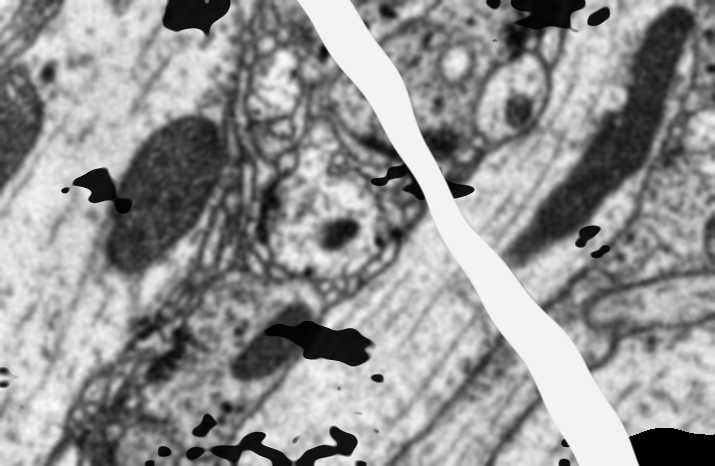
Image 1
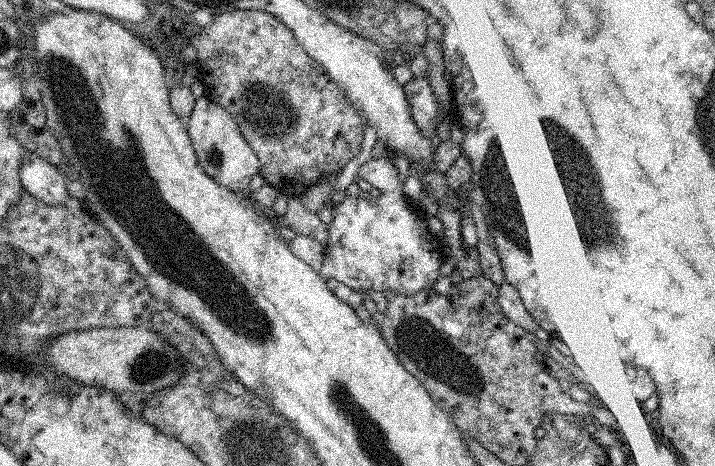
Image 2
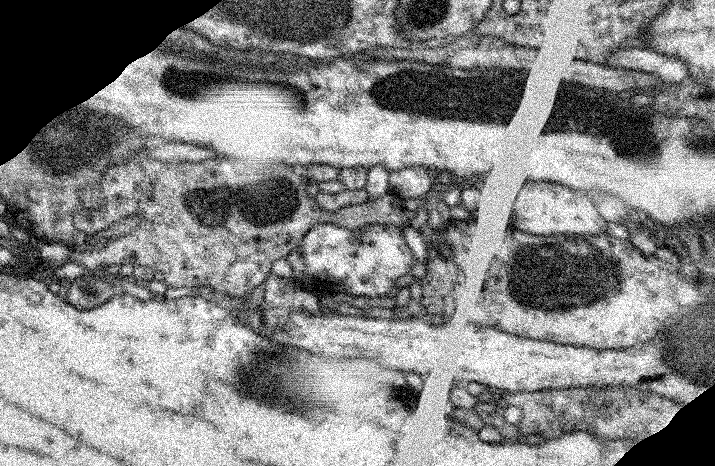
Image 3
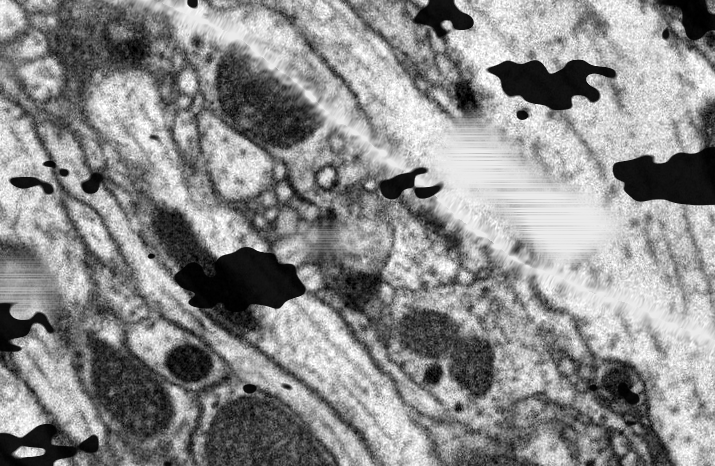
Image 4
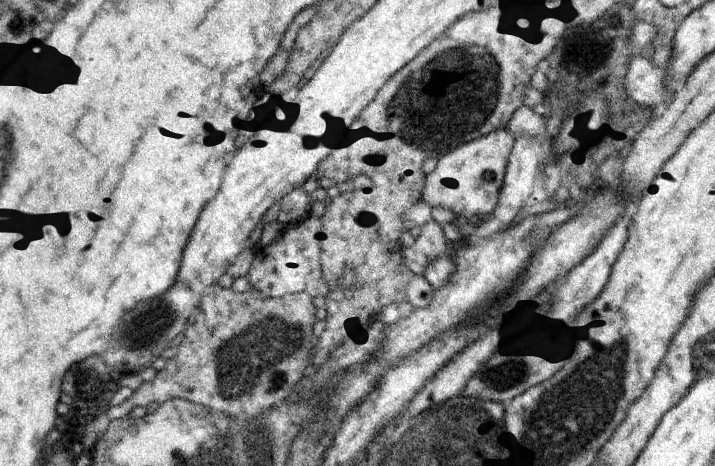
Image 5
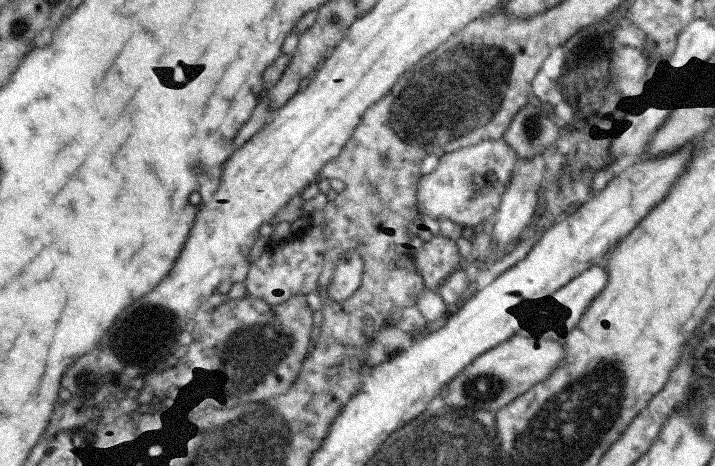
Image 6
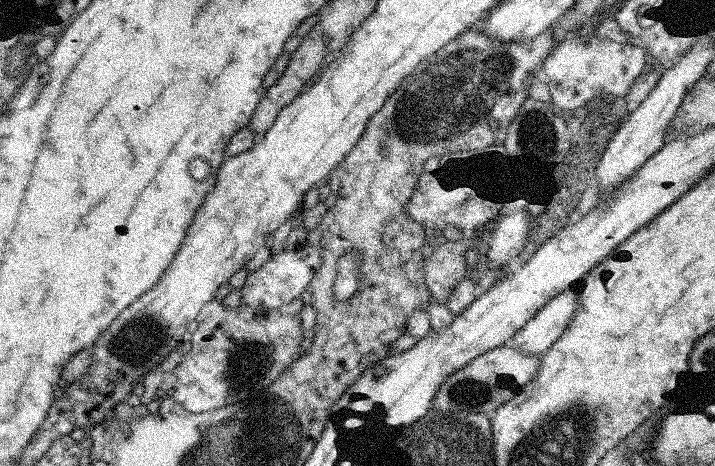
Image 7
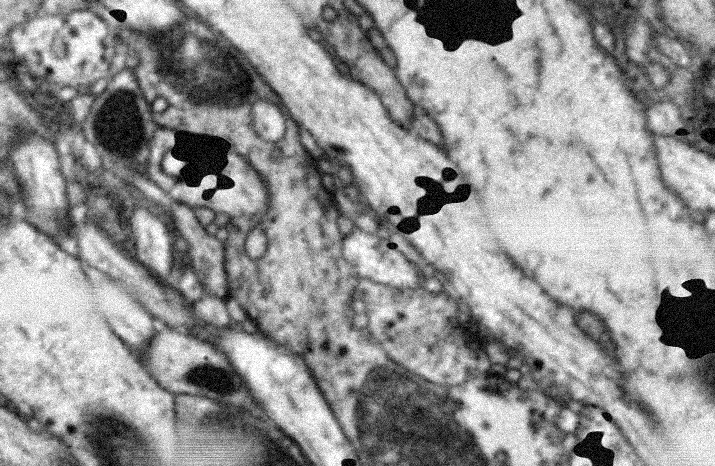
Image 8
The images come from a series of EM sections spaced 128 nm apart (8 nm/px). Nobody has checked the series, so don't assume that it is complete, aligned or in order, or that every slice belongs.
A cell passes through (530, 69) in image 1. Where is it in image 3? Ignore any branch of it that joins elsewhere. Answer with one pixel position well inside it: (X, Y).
(545, 207)

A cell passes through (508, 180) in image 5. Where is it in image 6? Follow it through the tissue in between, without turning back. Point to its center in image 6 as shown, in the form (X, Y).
(518, 206)

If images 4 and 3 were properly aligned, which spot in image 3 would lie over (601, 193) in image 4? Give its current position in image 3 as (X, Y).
(237, 416)

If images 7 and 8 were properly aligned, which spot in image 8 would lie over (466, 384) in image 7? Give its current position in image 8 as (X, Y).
(192, 362)

